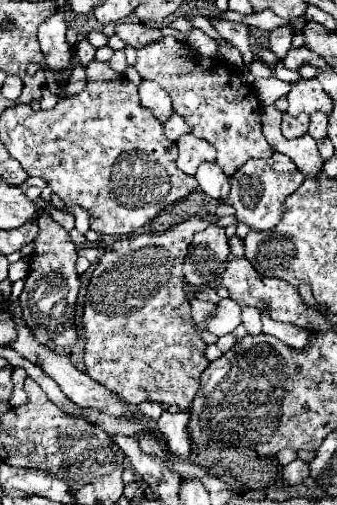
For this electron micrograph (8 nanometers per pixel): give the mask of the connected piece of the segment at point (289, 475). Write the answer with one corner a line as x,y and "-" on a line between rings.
294,460
290,462
286,468
284,468
284,480
290,482
290,484
298,484
302,482
304,478
308,478
308,470
310,470
310,464
304,462
304,460

